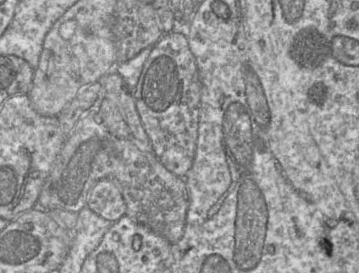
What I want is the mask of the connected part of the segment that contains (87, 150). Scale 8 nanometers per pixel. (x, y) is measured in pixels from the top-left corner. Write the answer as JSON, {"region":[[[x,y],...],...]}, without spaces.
{"region":[[[99,112],[84,114],[65,137],[60,153],[38,198],[38,206],[44,210],[62,209],[78,213],[87,207],[112,223],[127,216],[170,243],[177,242],[184,234],[188,205],[188,192],[184,178],[167,170],[151,152],[149,145],[143,145],[133,137],[122,139],[112,135],[101,123]]]}

